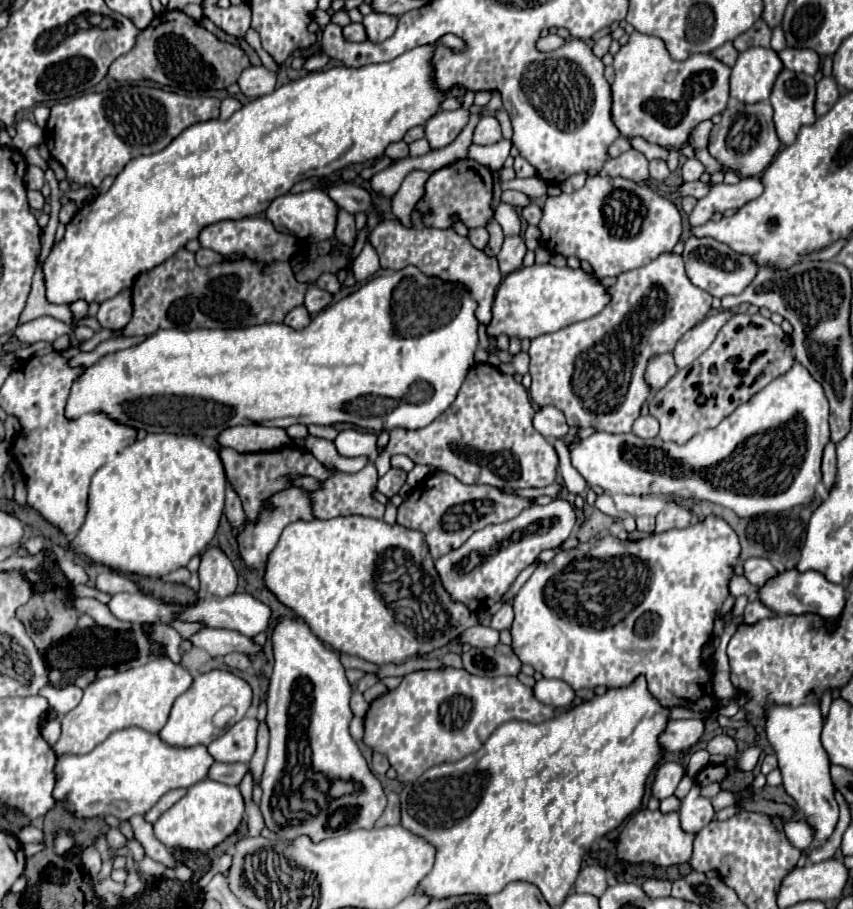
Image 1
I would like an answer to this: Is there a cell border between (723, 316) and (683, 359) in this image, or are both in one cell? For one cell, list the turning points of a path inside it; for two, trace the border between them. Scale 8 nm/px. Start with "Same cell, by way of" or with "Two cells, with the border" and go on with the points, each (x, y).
Same cell, by way of (701, 335)

